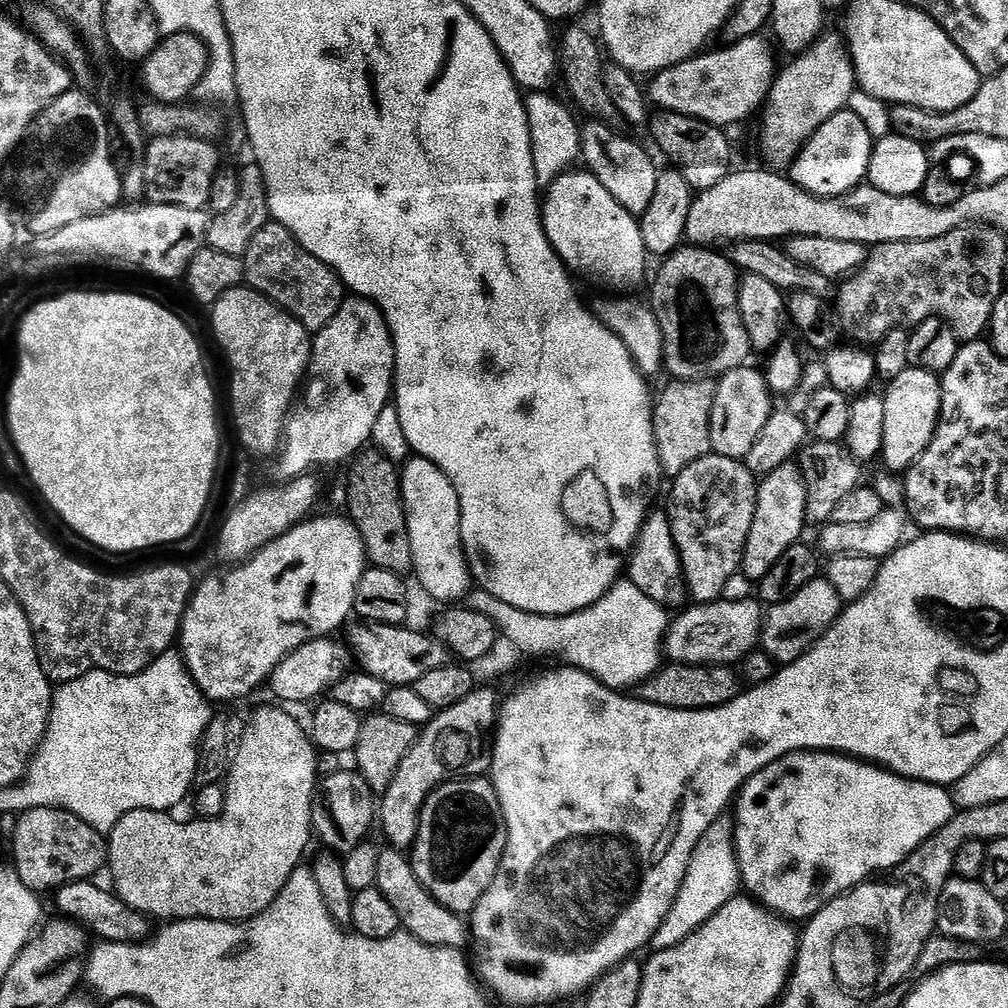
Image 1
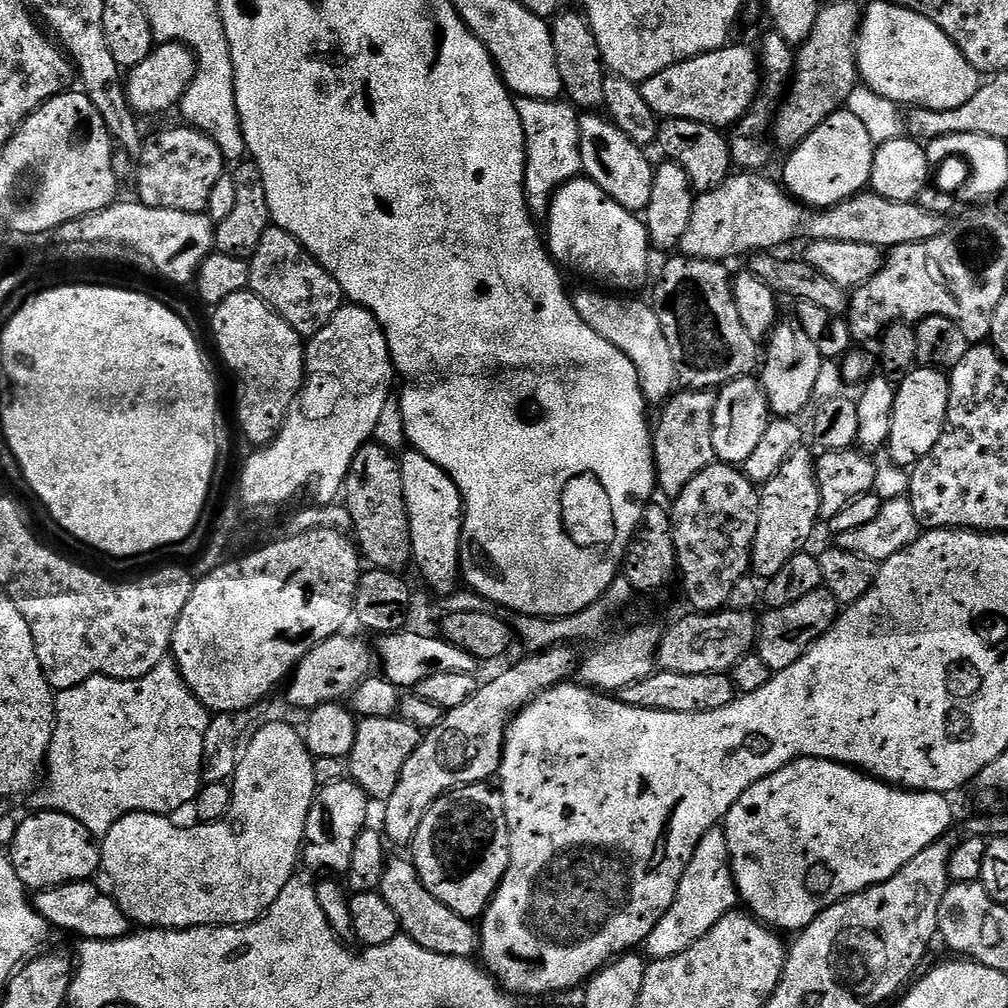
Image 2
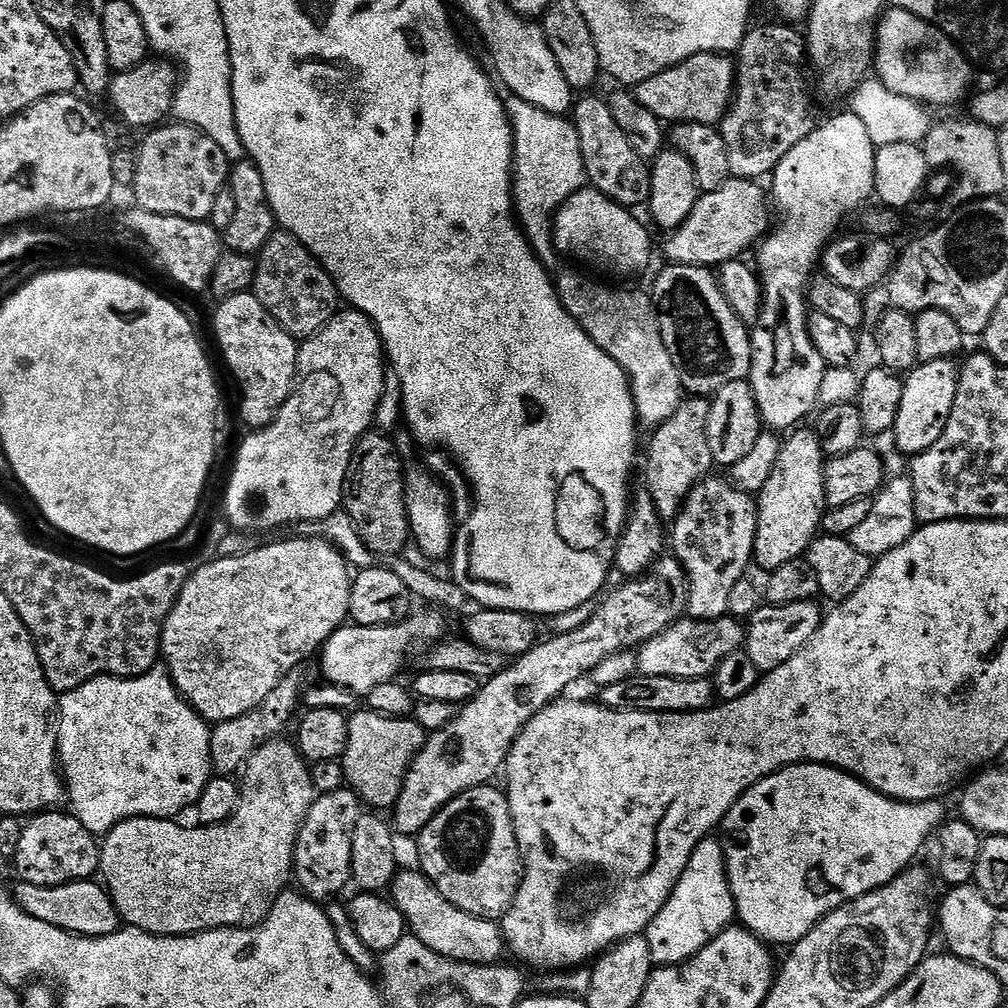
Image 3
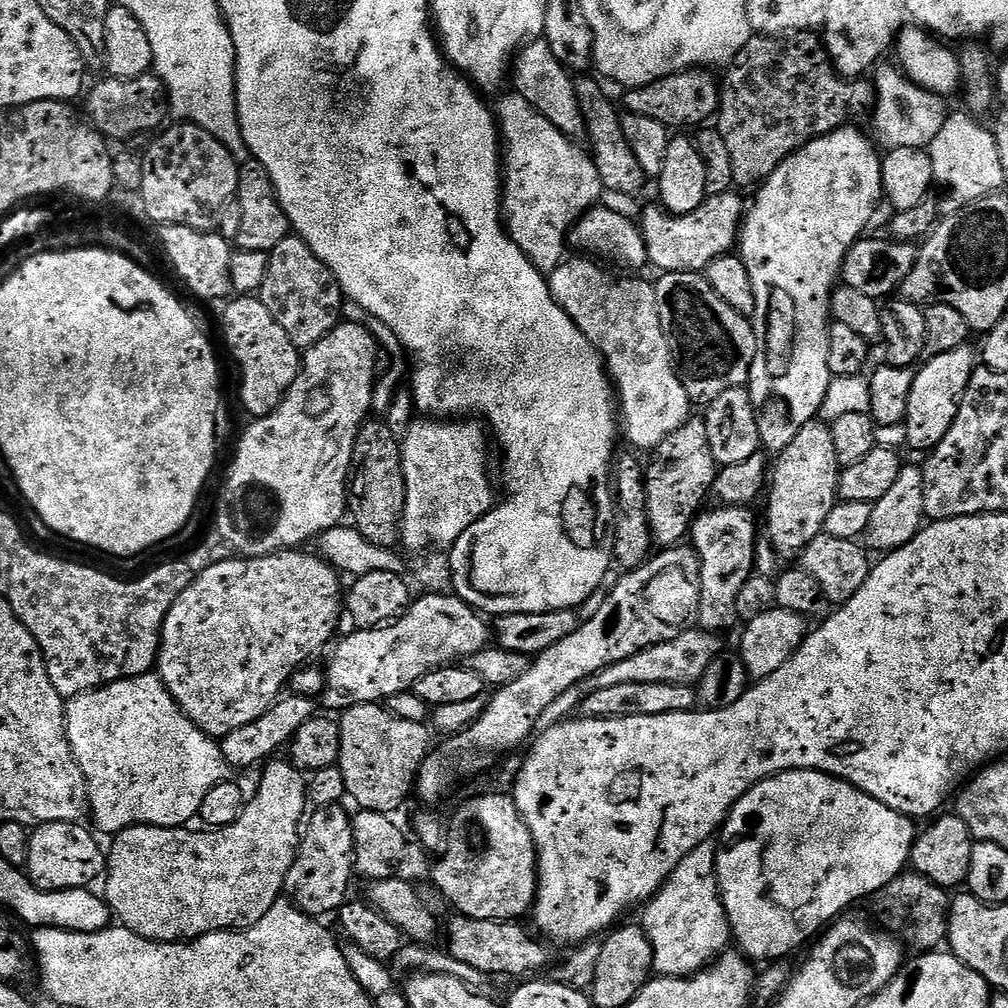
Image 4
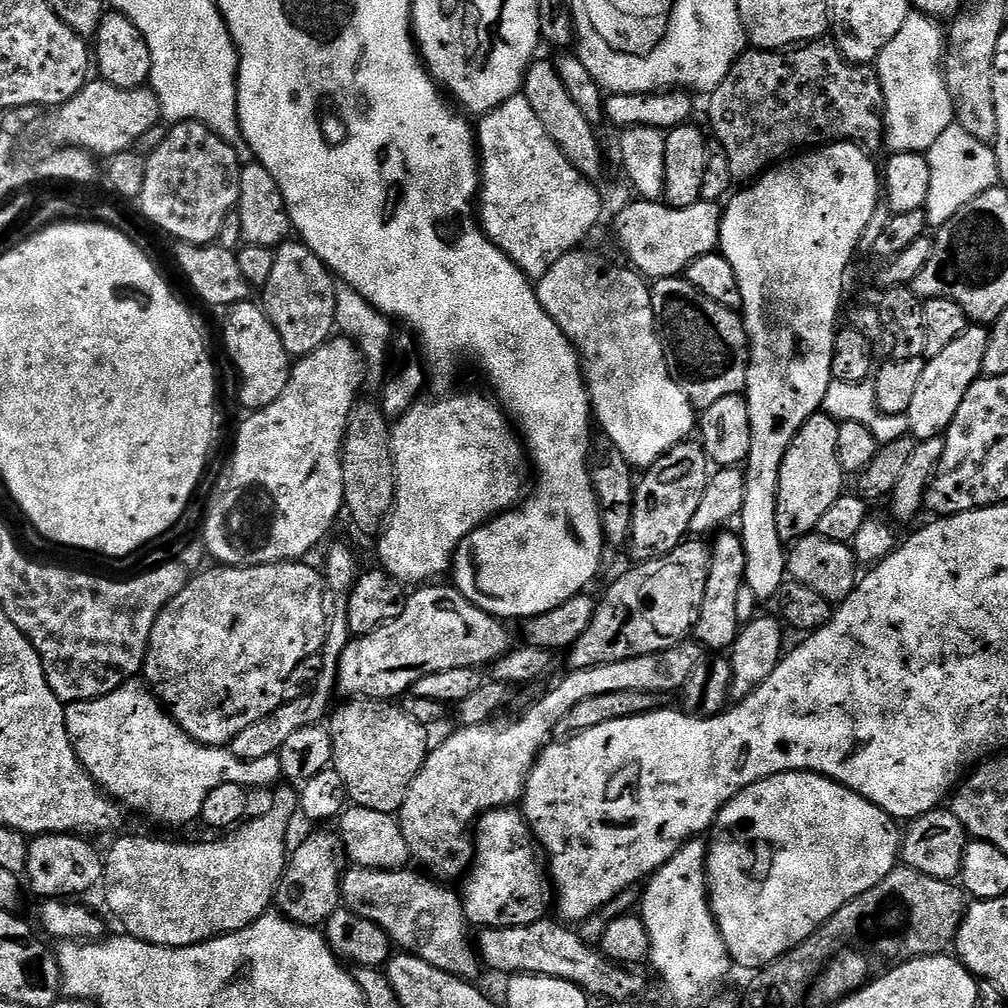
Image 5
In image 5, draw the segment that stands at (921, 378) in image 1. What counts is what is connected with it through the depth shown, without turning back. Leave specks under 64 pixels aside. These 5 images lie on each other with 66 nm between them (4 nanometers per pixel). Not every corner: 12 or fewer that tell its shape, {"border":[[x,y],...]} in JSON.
{"border":[[969,328],[922,370],[911,439],[943,436],[981,379],[989,329]]}

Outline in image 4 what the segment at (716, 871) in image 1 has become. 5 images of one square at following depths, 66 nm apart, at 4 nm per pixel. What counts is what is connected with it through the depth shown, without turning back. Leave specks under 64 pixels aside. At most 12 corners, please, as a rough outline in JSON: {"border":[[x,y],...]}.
{"border":[[712,840],[643,905],[661,976],[729,947]]}

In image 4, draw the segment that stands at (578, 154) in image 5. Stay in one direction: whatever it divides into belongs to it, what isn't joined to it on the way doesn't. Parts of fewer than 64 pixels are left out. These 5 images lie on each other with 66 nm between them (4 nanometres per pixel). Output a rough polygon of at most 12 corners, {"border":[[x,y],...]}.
{"border":[[543,38],[514,57],[515,92],[569,138],[585,135],[573,77]]}

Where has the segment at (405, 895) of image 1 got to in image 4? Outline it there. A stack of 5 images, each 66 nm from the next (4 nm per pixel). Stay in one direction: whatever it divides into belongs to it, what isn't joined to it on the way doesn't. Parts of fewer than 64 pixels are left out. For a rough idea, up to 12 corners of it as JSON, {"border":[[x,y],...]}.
{"border":[[453,915],[446,951],[486,978],[543,973],[523,923]]}

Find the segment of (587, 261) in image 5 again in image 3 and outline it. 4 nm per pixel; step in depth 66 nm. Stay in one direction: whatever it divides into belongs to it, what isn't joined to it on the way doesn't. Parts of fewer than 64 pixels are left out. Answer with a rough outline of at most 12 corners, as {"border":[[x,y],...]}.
{"border":[[580,272],[565,310],[628,376],[639,423],[659,426],[682,385],[651,295]]}

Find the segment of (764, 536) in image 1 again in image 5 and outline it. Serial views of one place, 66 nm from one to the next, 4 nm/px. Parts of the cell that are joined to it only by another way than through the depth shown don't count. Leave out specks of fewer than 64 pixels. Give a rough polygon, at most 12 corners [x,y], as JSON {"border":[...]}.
{"border":[[815,412],[778,474],[778,534],[816,532],[845,495],[840,424]]}

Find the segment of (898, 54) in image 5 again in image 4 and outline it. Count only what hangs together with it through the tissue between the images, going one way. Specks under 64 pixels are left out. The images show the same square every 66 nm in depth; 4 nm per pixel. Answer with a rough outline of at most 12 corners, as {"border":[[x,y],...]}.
{"border":[[895,63],[875,69],[877,145],[927,149],[945,101]]}

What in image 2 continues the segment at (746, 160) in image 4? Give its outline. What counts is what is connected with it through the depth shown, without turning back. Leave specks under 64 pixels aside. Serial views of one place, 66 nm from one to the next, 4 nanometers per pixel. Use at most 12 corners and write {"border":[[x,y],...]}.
{"border":[[775,30],[758,44],[762,87],[730,136],[732,163],[768,160],[774,109],[794,71]]}

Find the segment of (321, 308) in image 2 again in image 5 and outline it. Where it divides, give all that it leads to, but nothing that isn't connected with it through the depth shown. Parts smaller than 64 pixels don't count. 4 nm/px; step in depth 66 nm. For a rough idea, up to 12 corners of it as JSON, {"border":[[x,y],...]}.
{"border":[[299,238],[275,249],[262,307],[289,357],[333,339],[338,281]]}

